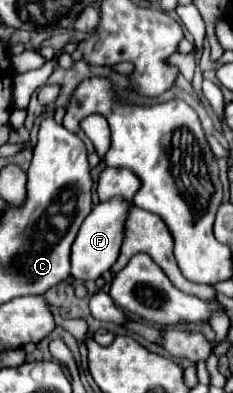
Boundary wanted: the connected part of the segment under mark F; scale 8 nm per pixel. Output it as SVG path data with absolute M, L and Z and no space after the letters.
M110 199L92 207L92 213L82 223L78 237L72 245L72 277L78 281L96 281L104 271L110 271L118 259L120 243L122 243L122 223L126 219L126 211L130 205L122 199Z

